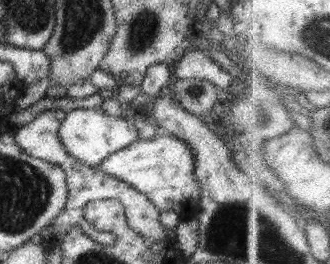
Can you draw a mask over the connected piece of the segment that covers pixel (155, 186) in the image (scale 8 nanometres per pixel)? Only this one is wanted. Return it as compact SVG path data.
M162 132L152 139L138 139L125 149L113 153L99 165L101 172L115 177L146 195L159 209L177 218L193 219L199 215L201 190L195 178L195 156L185 142Z

